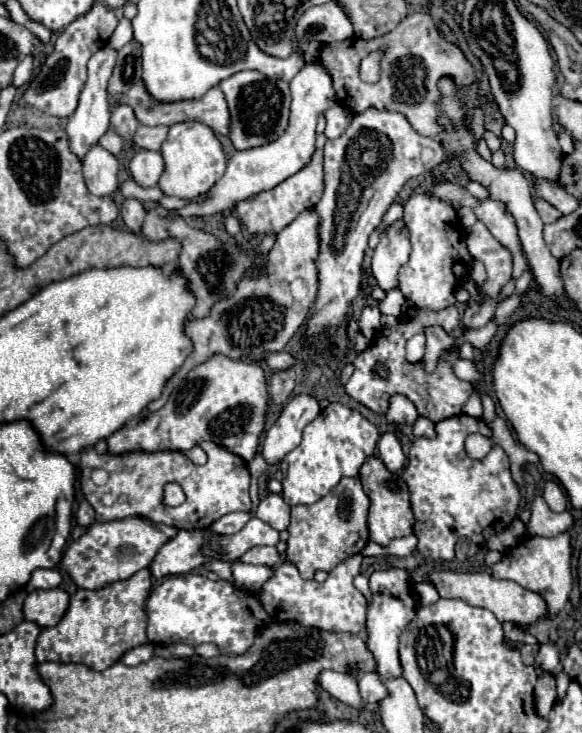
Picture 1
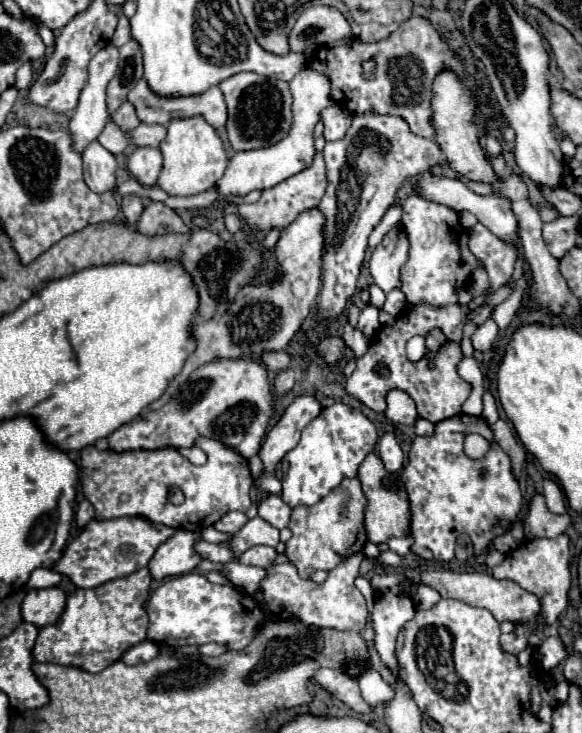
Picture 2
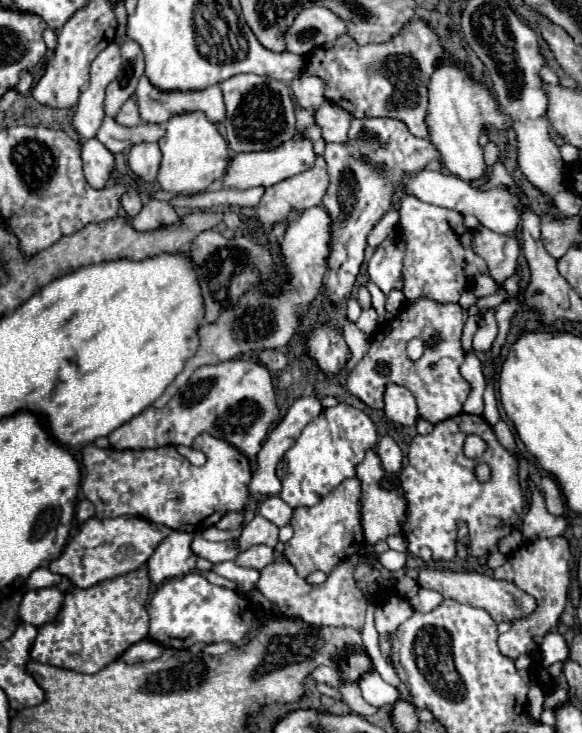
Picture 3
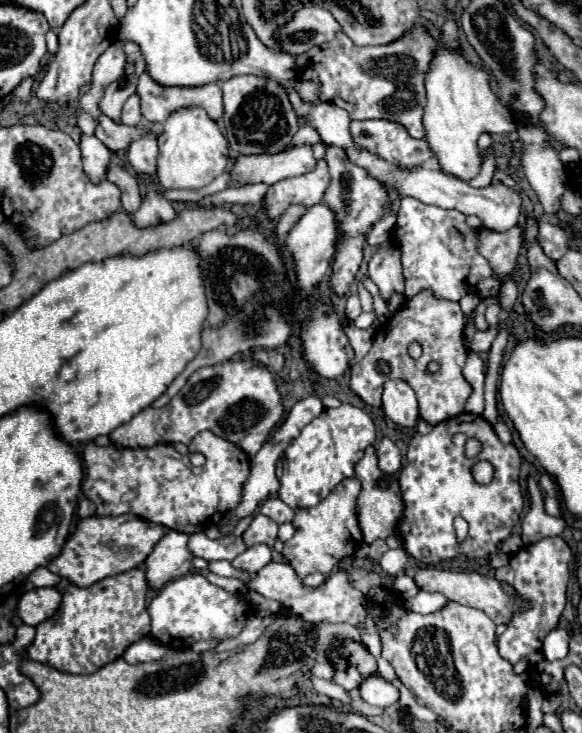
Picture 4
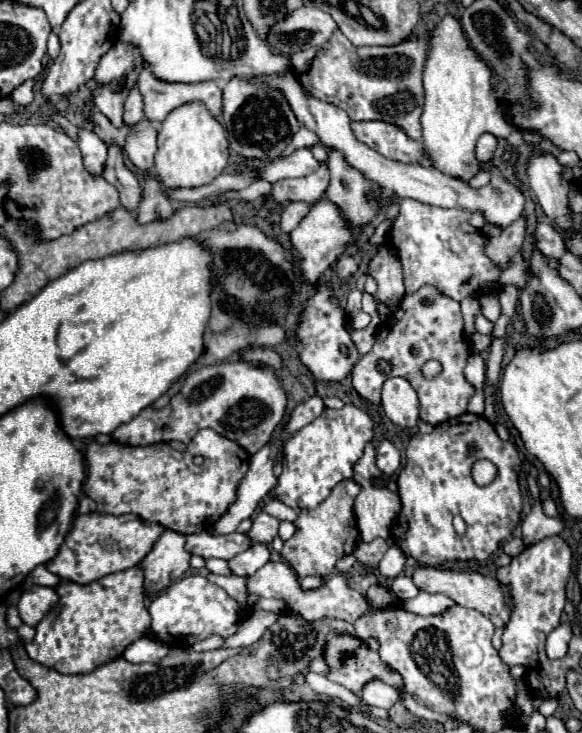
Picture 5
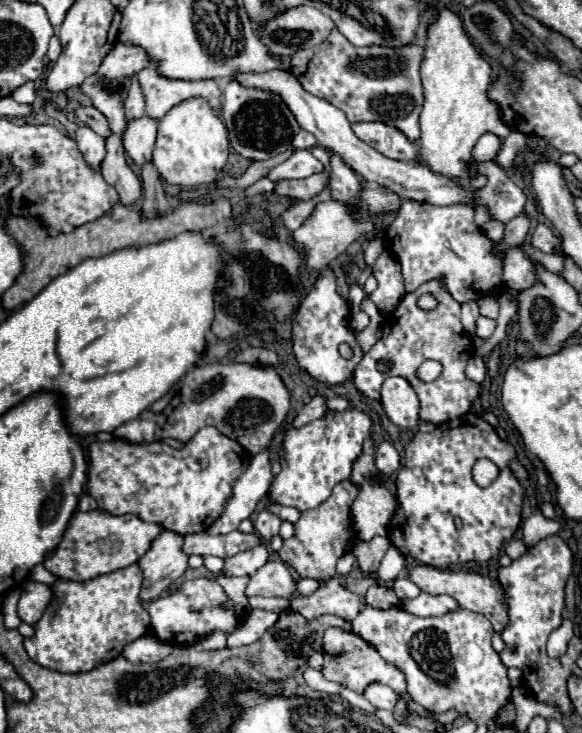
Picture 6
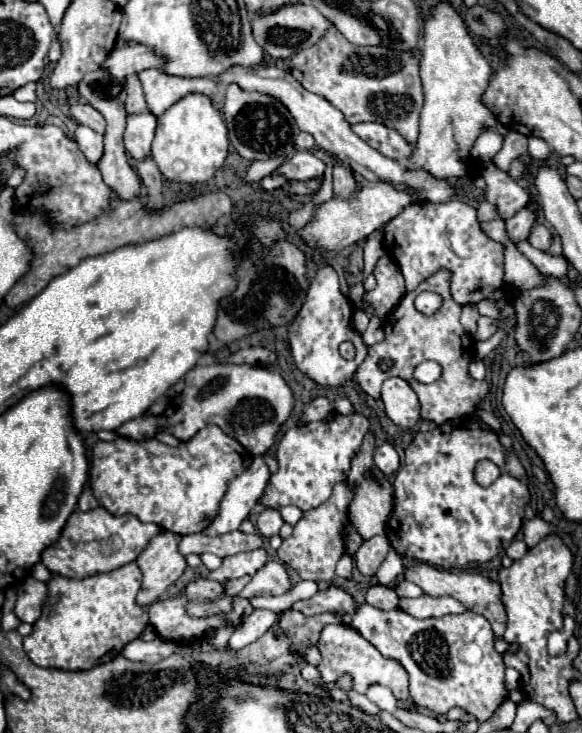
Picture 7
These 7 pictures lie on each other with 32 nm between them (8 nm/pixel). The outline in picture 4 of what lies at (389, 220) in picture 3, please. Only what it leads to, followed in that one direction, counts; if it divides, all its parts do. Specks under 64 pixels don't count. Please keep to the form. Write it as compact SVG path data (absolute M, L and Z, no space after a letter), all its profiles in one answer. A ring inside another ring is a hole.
M386 214L380 222L374 224L374 228L368 234L368 244L370 246L380 246L382 242L386 242L392 234L392 228L396 224L396 216L394 214Z

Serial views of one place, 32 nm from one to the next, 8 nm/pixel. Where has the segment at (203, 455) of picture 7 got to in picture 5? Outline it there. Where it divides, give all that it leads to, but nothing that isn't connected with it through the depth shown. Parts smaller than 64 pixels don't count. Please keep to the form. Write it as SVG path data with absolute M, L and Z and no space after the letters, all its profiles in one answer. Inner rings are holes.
M210 428L200 430L186 448L188 448L186 452L176 452L164 442L154 446L122 446L118 442L110 442L102 446L102 444L90 442L84 452L86 466L88 466L84 494L98 504L98 514L120 516L120 514L132 512L146 522L162 524L164 528L180 532L180 534L204 532L210 526L214 526L220 520L220 516L232 506L232 500L236 500L236 488L248 472L250 456L236 442L216 434ZM198 454L204 456L202 466L196 466L192 462L192 458Z

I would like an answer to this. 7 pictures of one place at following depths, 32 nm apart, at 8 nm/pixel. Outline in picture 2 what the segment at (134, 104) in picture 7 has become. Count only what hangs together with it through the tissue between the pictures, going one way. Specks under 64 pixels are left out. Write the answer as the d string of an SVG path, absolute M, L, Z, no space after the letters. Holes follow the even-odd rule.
M124 102L124 104L112 114L112 122L114 122L116 126L124 128L124 132L132 132L132 130L140 124L140 120L138 120L138 116L136 116L136 112L134 112L134 106L132 106L130 102Z

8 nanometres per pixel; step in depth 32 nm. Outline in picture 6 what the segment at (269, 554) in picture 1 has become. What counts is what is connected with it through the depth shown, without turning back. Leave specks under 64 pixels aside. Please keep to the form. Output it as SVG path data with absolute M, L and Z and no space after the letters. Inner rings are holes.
M258 544L252 550L246 550L232 558L226 558L224 574L226 576L252 576L266 562L268 562L268 548L264 544Z

